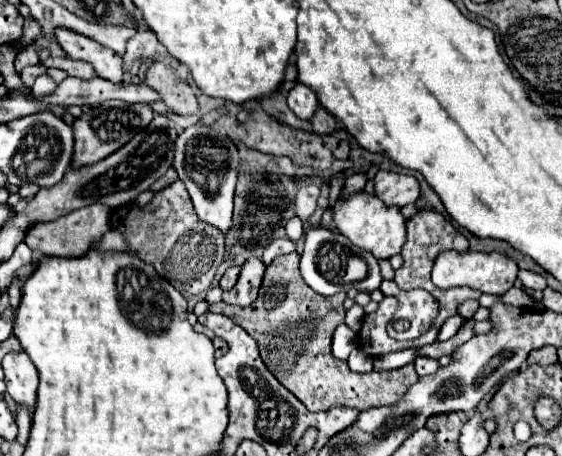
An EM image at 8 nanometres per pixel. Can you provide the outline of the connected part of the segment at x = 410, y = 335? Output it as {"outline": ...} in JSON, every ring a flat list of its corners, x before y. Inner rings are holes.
{"outline":[[384,279,380,285,380,291,384,295,394,295,400,301,398,313,394,315,394,319,408,319,412,323,412,327,404,333,398,333,392,329,392,325,388,327,388,333,394,339,416,339,422,333,426,333,432,325,432,321,438,317,440,313,440,303,438,299,432,297,432,293,424,291,424,289,412,289,412,291,402,291,398,289,398,285,394,281]]}

